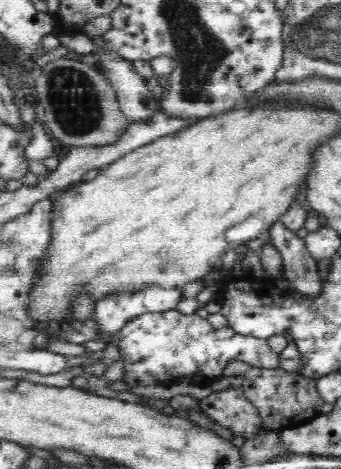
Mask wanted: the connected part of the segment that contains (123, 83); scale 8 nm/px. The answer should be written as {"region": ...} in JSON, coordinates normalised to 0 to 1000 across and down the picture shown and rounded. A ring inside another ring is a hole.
{"region":[[[293,79],[273,90],[273,117],[311,160],[367,247],[390,260],[428,256],[466,239],[457,209],[428,181],[428,168],[393,149],[390,130],[346,117],[346,111],[305,100],[308,85]]]}

